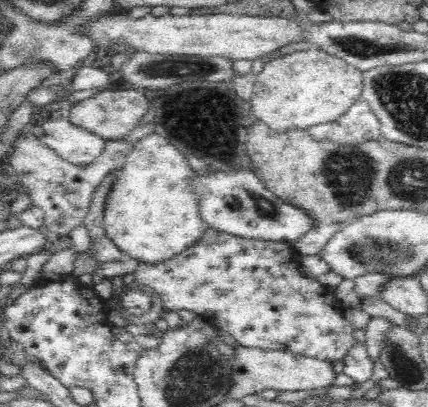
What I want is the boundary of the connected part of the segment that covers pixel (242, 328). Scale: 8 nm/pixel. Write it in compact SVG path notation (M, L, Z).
M212 228L210 229L210 233L206 233L206 237L204 237L202 241L198 241L198 244L194 244L191 248L186 249L185 252L179 253L176 257L171 257L164 261L156 261L154 263L139 262L134 272L134 286L148 287L148 289L154 291L154 294L158 293L158 297L162 301L161 307L168 311L188 310L194 312L196 315L200 314L214 317L217 327L230 333L236 341L242 345L262 347L264 349L284 349L304 357L311 357L328 363L340 361L355 343L354 337L352 336L353 327L350 325L350 322L344 319L342 315L342 304L335 297L332 290L330 290L329 287L324 287L317 279L305 276L305 273L301 270L302 258L303 256L295 251L295 246L292 244L265 238L240 237L232 233L220 232Z

